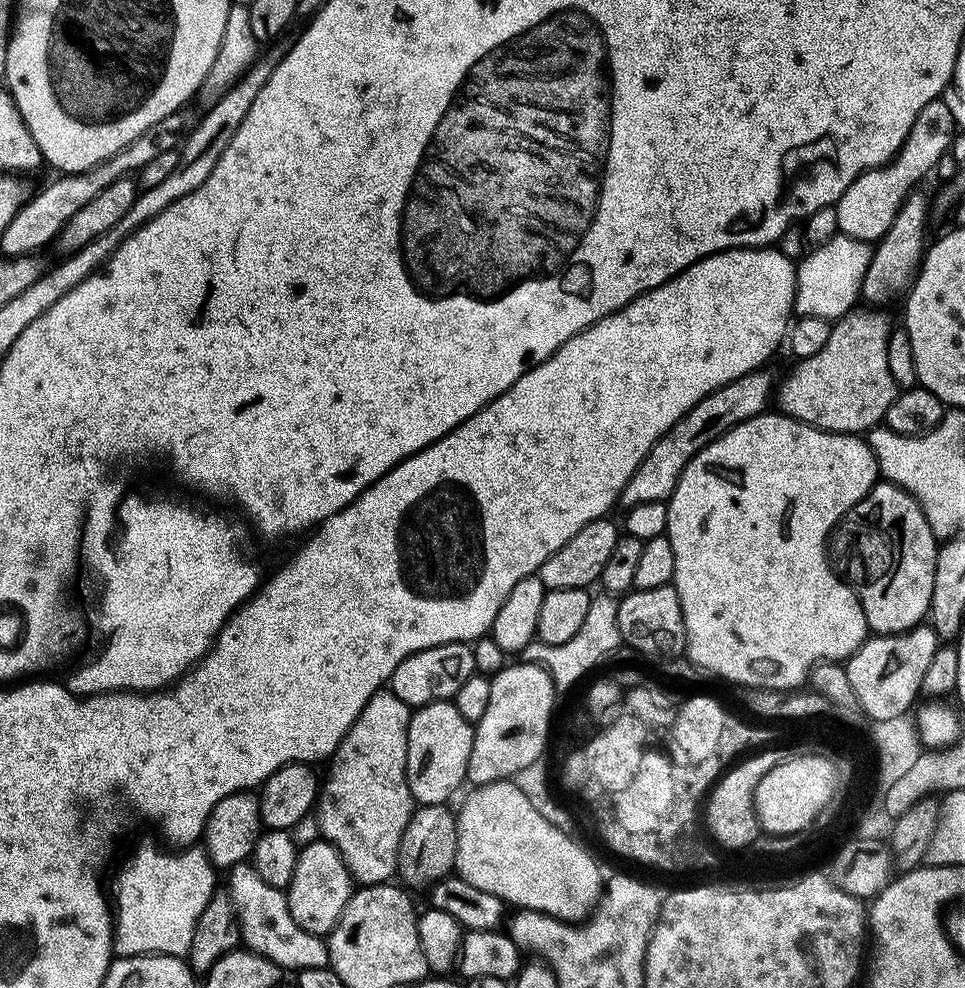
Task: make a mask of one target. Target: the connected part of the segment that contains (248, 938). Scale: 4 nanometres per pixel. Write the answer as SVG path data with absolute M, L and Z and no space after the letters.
M248 862L236 865L231 869L230 876L230 891L238 906L242 940L251 951L265 956L281 970L329 967L328 944L321 937L302 930L302 926L294 922L287 895L281 889L270 886L270 882L264 882L262 874L258 874L256 867Z

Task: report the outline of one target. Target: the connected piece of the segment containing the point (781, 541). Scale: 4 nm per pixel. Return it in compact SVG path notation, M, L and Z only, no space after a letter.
M765 414L730 430L718 442L706 446L678 482L672 499L667 501L669 522L667 537L673 544L676 555L674 587L682 602L682 614L686 622L688 646L686 656L697 669L705 668L732 684L741 684L741 689L764 688L767 692L795 692L809 683L812 670L820 664L847 662L870 638L868 619L862 610L860 600L852 591L852 585L845 582L834 571L830 563L830 537L840 521L848 515L858 502L870 495L881 479L879 463L871 446L860 436L839 436L836 432L823 432L800 424L783 414Z

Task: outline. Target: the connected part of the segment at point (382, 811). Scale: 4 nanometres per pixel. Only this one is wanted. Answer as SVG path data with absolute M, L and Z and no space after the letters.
M393 691L376 692L327 765L328 781L323 781L318 801L320 828L324 831L323 839L340 851L344 865L360 886L386 884L397 875L400 844L418 809L408 781L408 735L412 713L413 709Z

